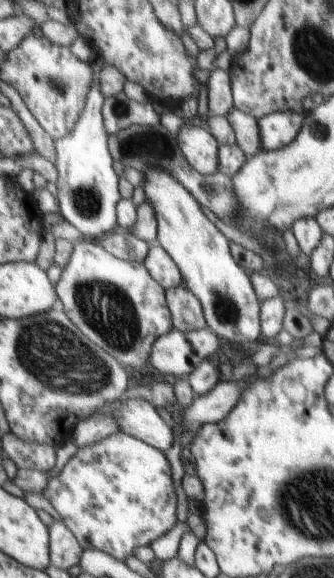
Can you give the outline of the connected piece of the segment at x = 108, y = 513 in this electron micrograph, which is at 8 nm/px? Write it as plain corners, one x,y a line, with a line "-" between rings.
118,431
78,450
65,465
59,476
51,480
43,492
61,515
63,522
73,532
82,550
107,552
115,560
125,562
135,546
150,546
175,526
177,496
173,490
171,468
163,451
157,450
143,439

